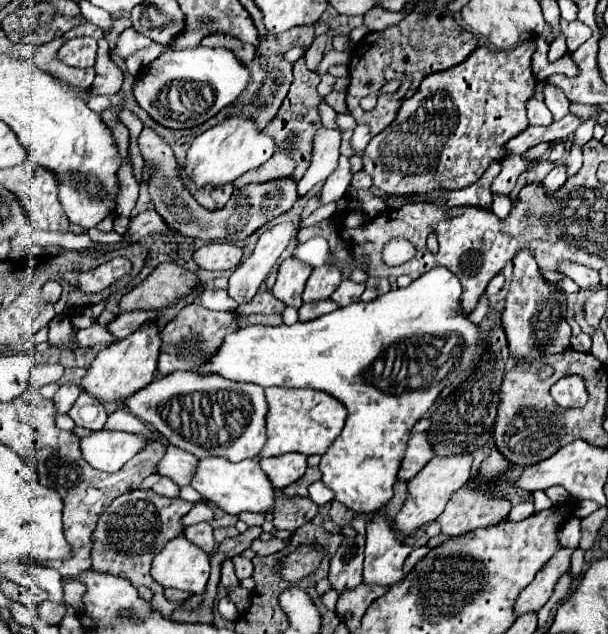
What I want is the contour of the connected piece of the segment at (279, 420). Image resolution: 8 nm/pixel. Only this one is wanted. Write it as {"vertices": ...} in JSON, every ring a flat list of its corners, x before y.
{"vertices":[[271,386,265,388,269,414,267,414,267,432,269,440,263,446,259,458,267,456,281,456,287,452,301,452,301,454,323,454,329,444,339,436,341,428,345,426,347,410,343,404,337,402,331,394,321,390,297,390,297,388,279,388]]}

